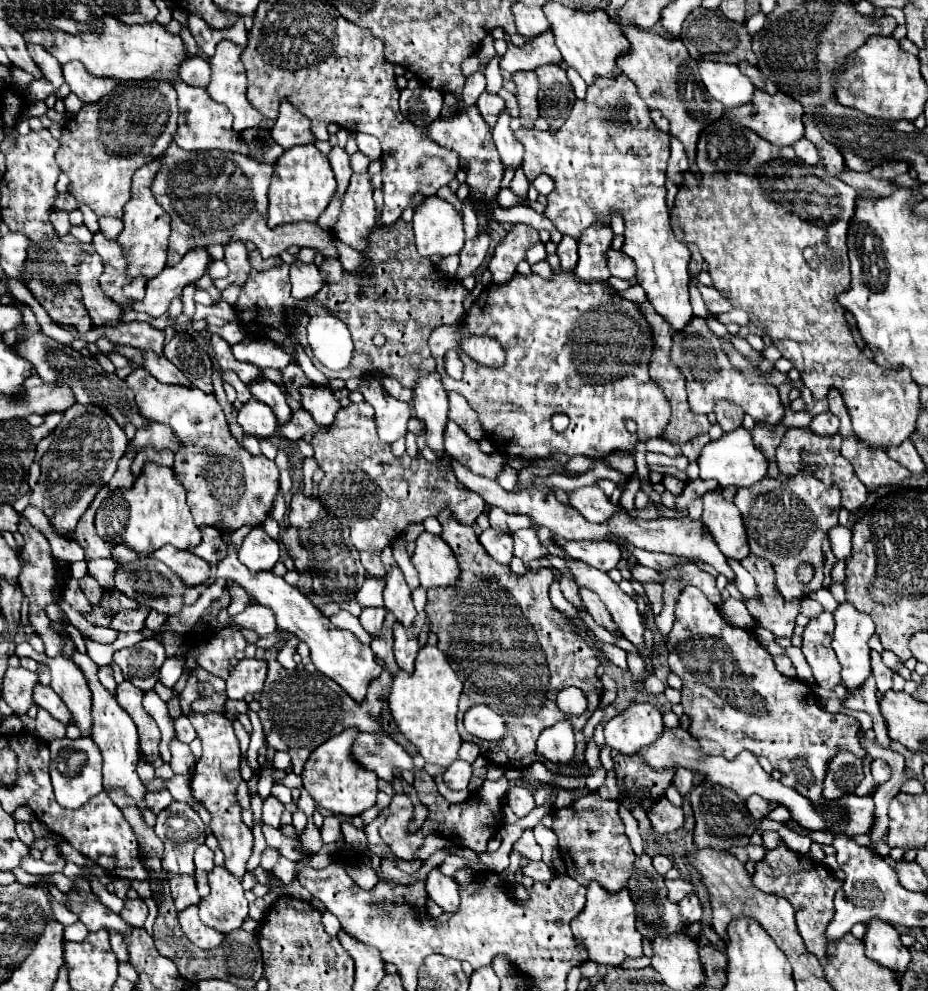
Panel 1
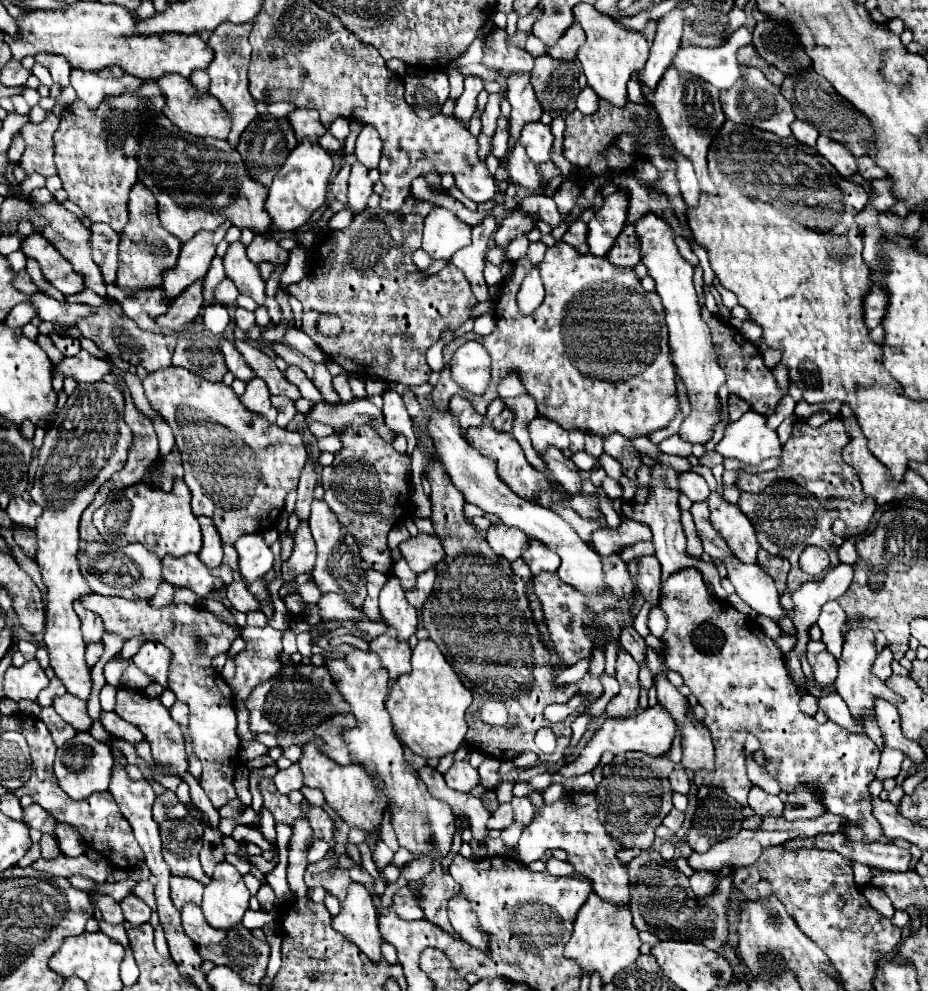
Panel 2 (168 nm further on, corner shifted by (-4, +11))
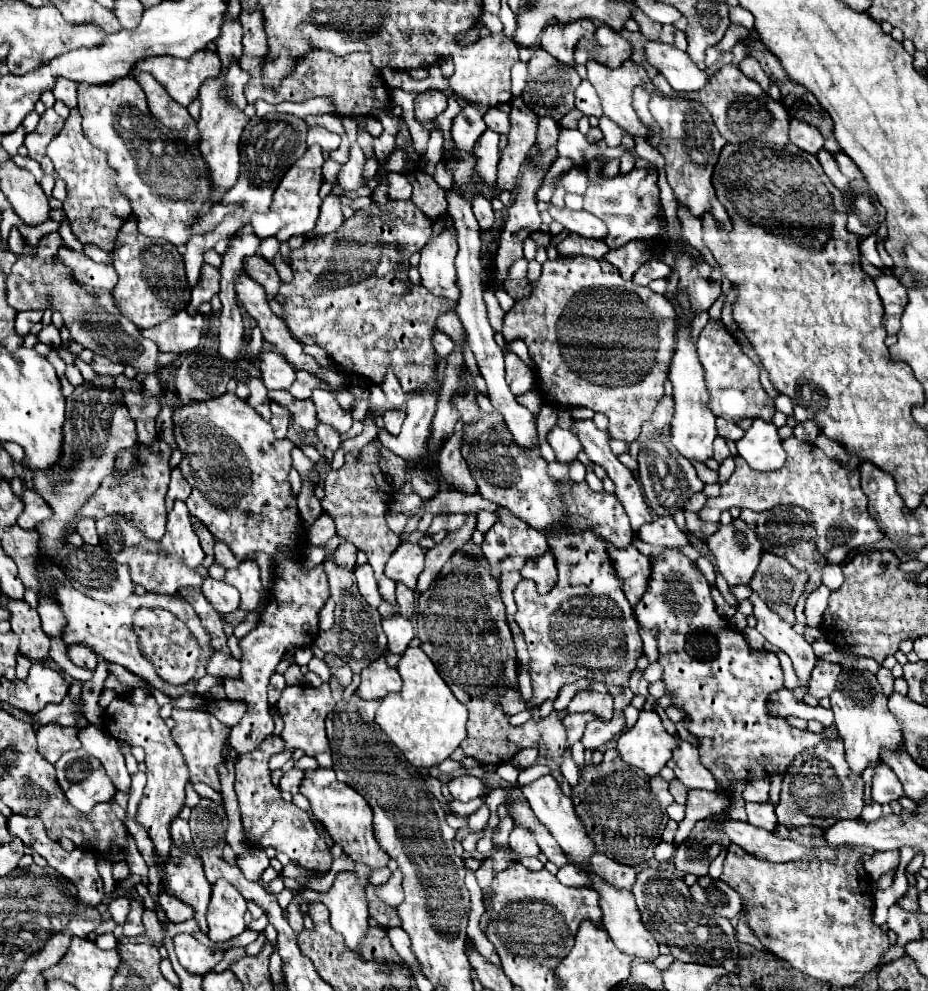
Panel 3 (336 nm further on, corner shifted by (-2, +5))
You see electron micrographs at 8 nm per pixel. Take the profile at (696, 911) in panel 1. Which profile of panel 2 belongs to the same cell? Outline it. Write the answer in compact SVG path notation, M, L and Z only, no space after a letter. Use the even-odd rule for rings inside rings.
M695 872L695 874L689 878L689 884L691 884L691 890L695 892L695 896L707 896L707 894L711 894L711 890L713 890L713 874Z

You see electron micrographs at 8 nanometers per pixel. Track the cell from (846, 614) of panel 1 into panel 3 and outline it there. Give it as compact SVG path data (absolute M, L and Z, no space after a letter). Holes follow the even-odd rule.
M843 672L839 682L841 684L837 684L833 694L829 696L831 710L835 714L835 728L839 730L845 744L847 764L857 776L861 776L867 766L881 764L883 750L899 752L903 748L901 726L895 714L891 714L891 710L887 708L887 696L881 694L883 690L879 690L879 682L871 672Z

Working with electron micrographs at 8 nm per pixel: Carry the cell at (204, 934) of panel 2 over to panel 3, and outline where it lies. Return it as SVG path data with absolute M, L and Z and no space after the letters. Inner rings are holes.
M177 934L173 938L175 944L175 954L179 964L183 964L183 968L189 974L207 974L209 970L213 970L213 966L217 962L221 962L223 952L221 950L213 950L203 946L199 940L195 940L191 934Z

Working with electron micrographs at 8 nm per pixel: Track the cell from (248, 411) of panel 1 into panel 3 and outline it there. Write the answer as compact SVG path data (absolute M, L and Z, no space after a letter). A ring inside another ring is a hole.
M251 378L249 380L249 390L251 390L251 398L247 400L247 404L249 406L253 406L253 410L259 414L259 416L263 416L265 420L269 420L269 404L271 404L271 400L267 398L267 390L265 390L265 386L263 386L263 382L259 380L259 378Z

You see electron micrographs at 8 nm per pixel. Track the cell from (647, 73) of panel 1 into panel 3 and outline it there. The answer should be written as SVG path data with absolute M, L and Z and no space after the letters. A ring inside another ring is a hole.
M651 96L649 110L663 134L665 174L677 202L681 206L687 206L691 214L695 214L695 218L703 218L703 214L711 214L715 222L719 222L725 228L731 228L731 220L725 208L721 206L721 202L717 200L715 188L711 184L713 168L727 142L725 138L721 138L719 130L713 126L709 112L699 110L697 104L693 104L691 100L675 100L671 96Z

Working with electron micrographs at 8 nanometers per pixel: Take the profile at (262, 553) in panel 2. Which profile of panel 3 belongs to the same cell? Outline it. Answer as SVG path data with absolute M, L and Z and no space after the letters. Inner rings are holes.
M251 560L241 562L235 570L227 570L225 582L241 592L241 610L255 612L263 598L263 584L259 578L259 566Z

